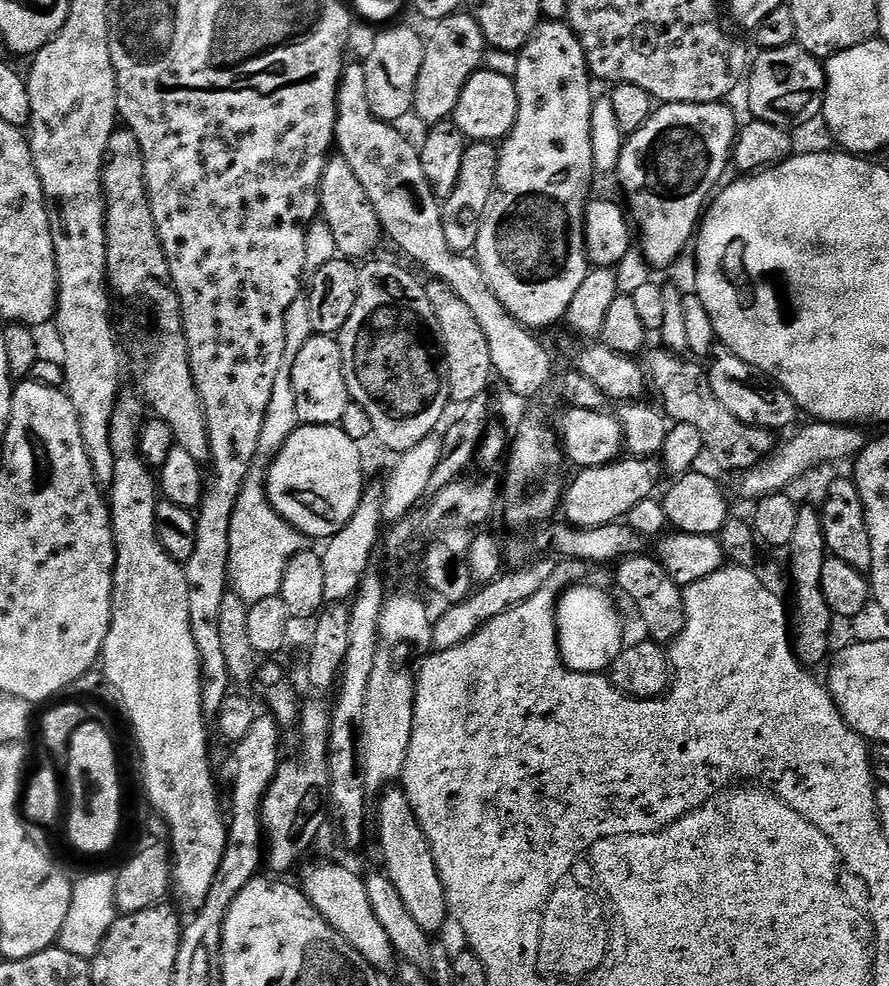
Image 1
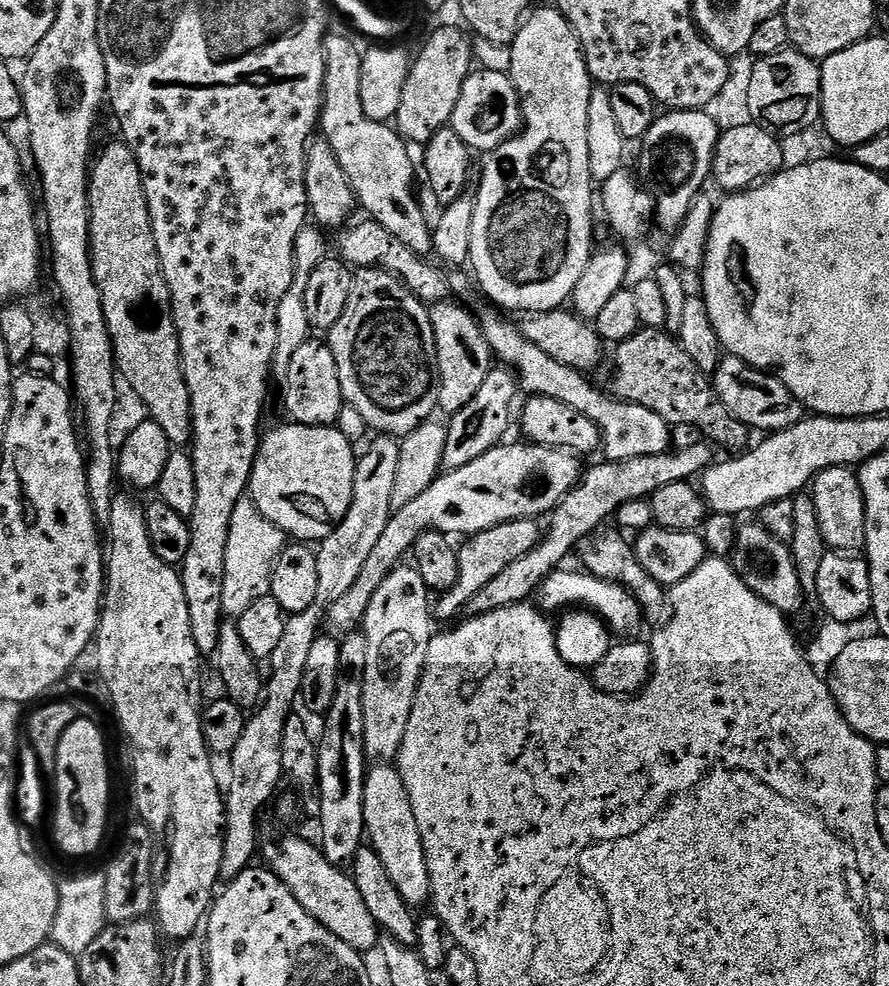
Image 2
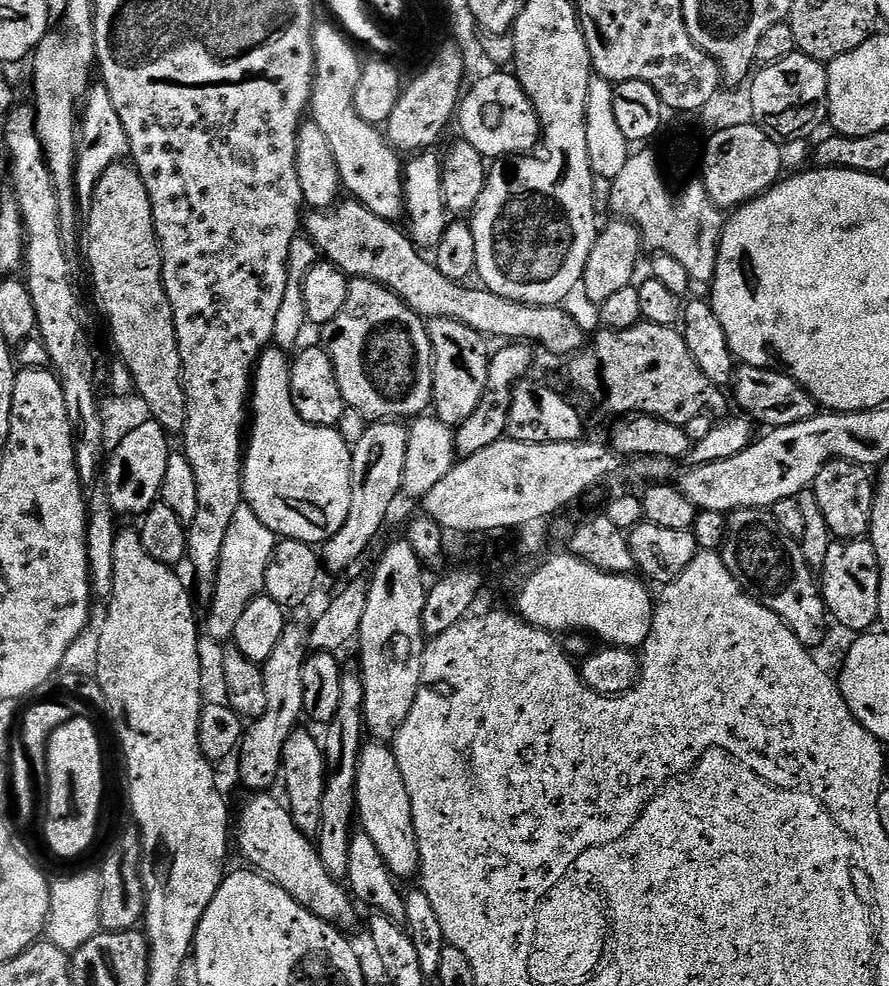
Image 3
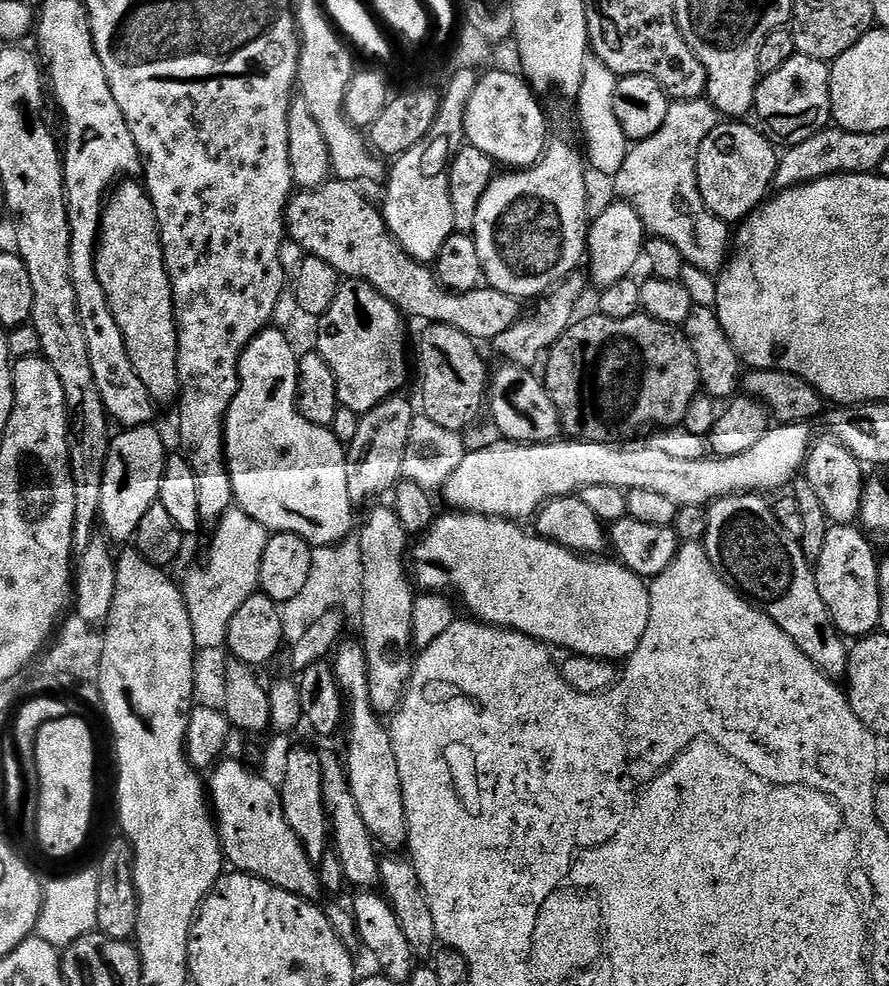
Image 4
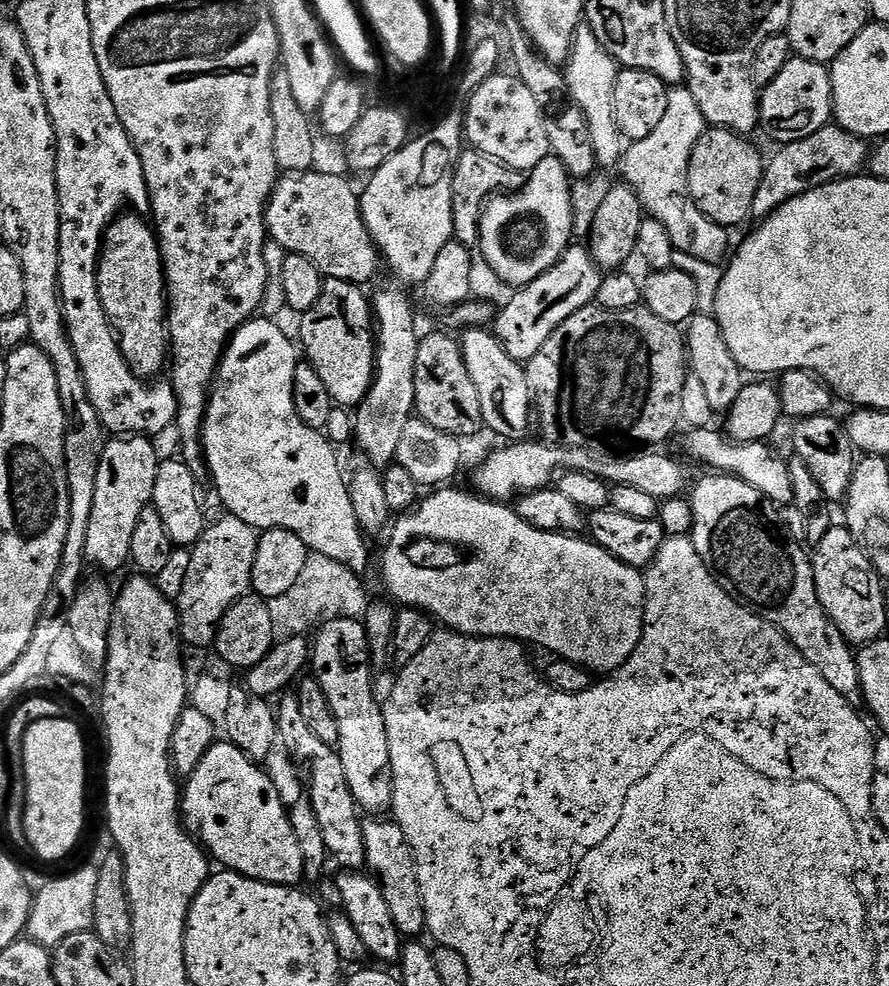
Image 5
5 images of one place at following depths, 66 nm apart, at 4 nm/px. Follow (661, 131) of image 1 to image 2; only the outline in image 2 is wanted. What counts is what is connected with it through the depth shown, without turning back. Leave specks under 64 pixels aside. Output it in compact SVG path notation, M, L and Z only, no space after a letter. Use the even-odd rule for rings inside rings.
M668 110L657 115L654 126L644 136L640 148L638 176L655 197L655 223L669 234L686 220L696 197L705 191L704 183L712 176L712 163L722 129L704 110L681 112Z

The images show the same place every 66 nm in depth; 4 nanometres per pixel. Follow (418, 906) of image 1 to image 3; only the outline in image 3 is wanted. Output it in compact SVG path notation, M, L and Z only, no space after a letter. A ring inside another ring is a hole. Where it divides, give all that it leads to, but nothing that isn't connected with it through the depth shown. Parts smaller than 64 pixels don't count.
M368 742L361 747L360 757L356 759L356 815L359 827L370 834L393 877L415 877L419 873L420 855L410 794L406 794L406 782L402 782L396 753L387 743Z

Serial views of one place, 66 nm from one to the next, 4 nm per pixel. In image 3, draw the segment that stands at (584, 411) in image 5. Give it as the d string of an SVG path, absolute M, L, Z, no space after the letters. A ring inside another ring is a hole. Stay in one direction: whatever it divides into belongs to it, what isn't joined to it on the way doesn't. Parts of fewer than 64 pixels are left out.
M641 322L621 332L600 330L567 364L573 386L580 388L590 403L600 404L602 411L615 418L628 418L633 414L656 416L683 426L690 418L707 412L720 418L729 411L729 401L726 396L724 401L720 393L723 391L698 370L694 354L686 347L683 331L675 327Z

